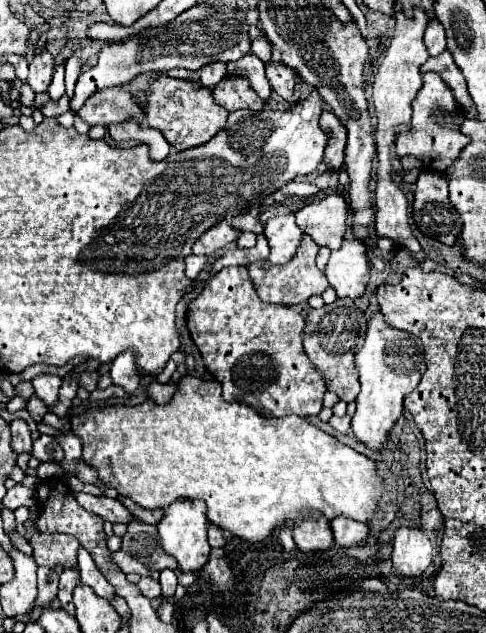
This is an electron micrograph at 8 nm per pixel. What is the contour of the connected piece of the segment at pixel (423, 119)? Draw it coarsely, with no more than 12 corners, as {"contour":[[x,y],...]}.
{"contour":[[436,72],[396,128],[396,156],[446,172],[468,136],[452,90]]}

